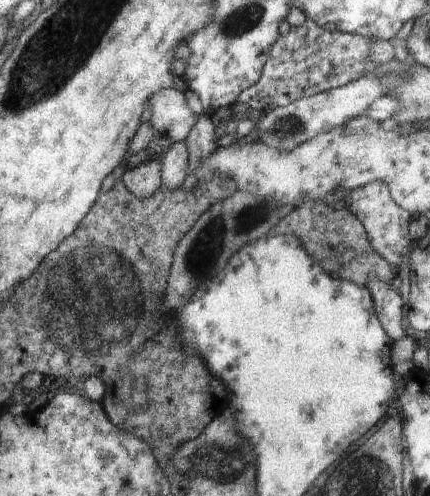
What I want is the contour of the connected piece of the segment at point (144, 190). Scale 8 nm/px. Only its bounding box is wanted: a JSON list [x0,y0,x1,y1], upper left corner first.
[120,160,162,199]

